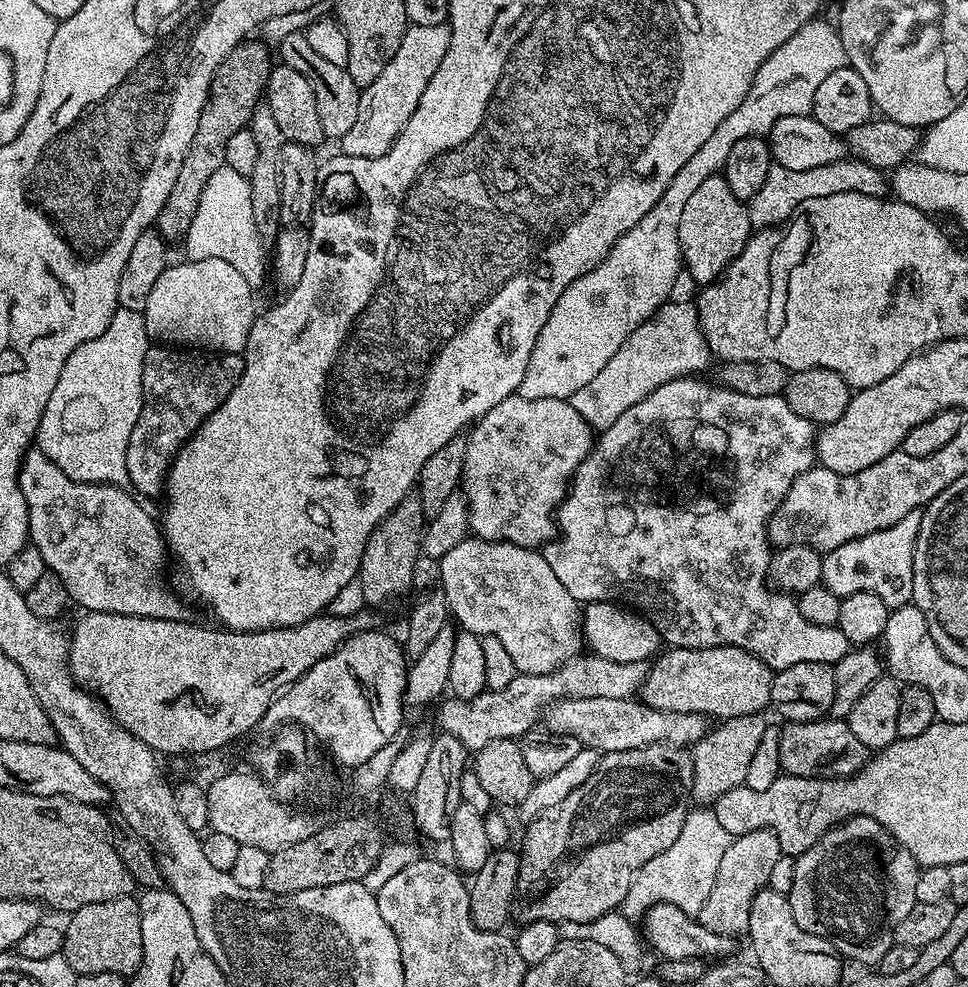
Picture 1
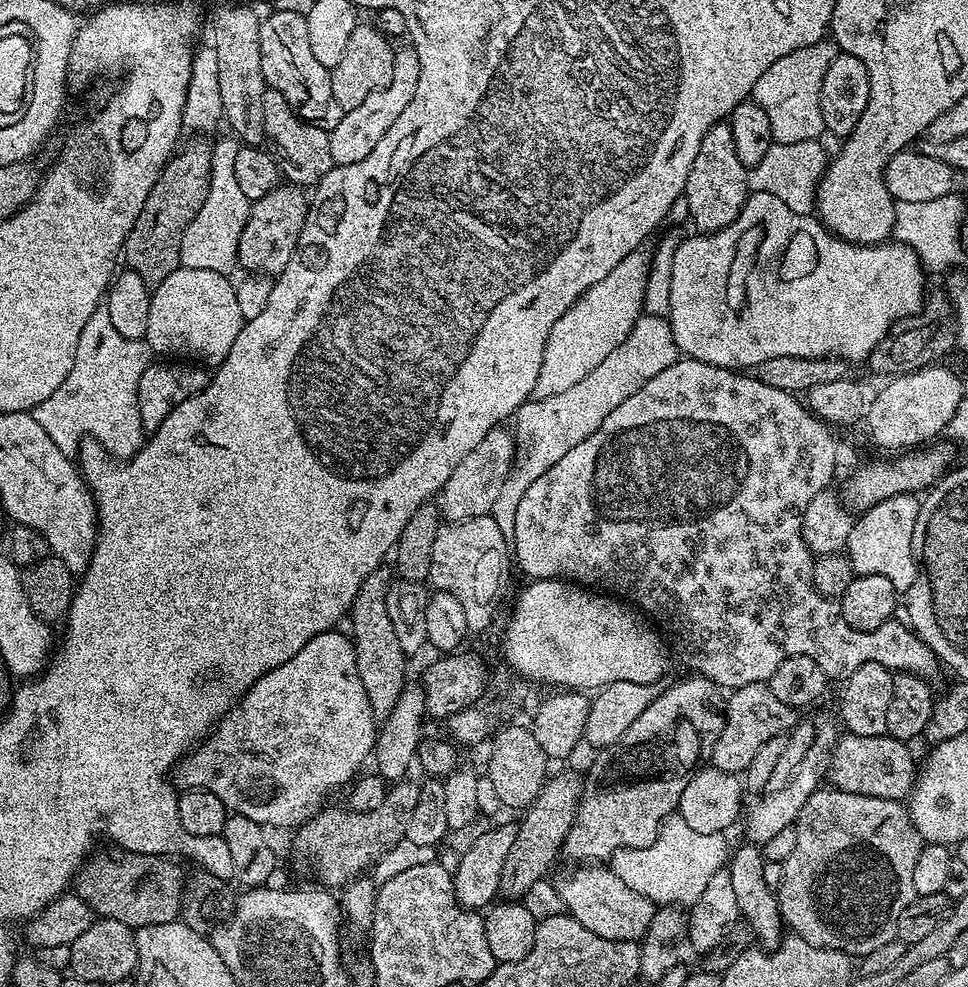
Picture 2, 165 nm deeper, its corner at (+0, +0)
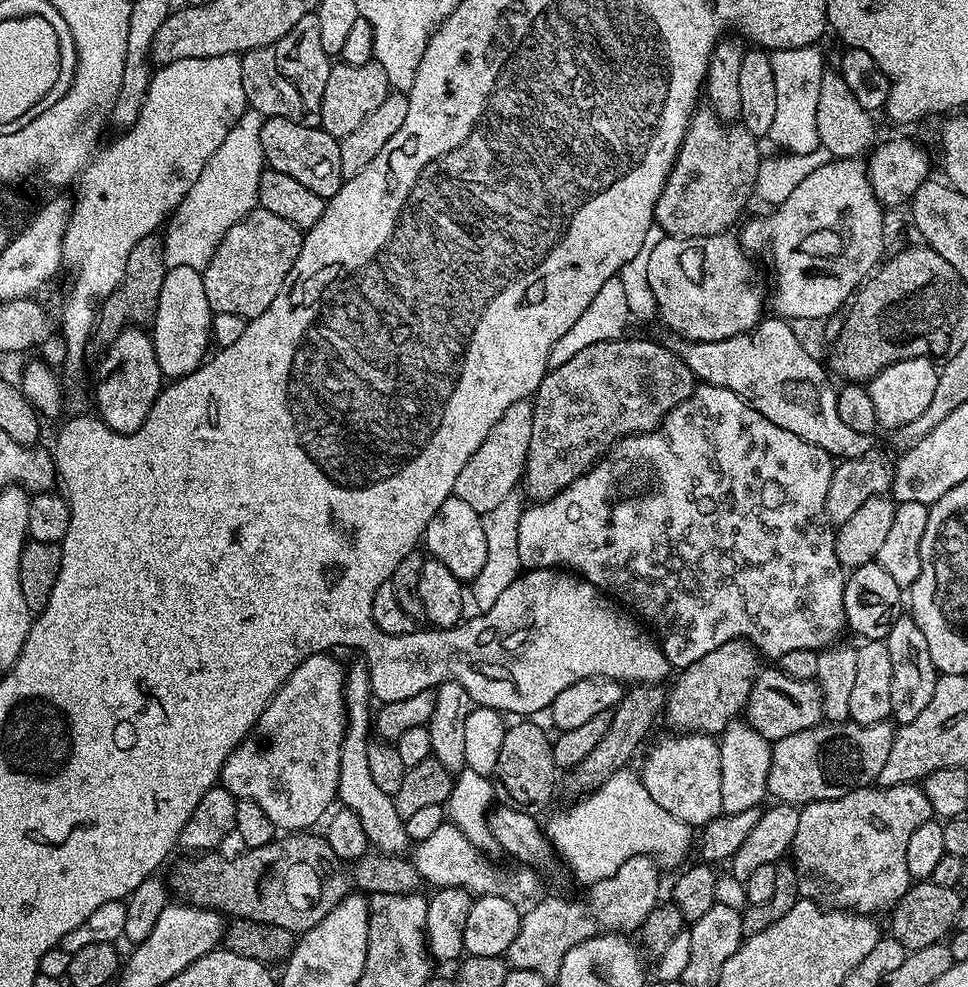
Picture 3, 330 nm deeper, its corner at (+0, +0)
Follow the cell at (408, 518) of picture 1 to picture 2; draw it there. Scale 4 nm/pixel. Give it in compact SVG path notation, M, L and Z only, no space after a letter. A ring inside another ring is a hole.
M382 566L374 570L362 582L350 613L352 622L350 636L352 645L356 647L358 676L362 678L362 686L366 686L366 696L370 698L370 710L374 710L377 721L380 722L387 718L394 710L394 706L398 706L399 695L402 694L408 680L406 678L409 661L398 642L394 625L390 622L390 613L386 610L388 585L393 579L394 572L391 567Z

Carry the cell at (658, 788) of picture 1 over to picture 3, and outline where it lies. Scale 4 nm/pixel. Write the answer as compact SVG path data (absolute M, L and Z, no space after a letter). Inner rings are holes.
M731 640L718 646L718 650L710 650L710 654L698 658L698 662L677 675L680 677L677 678L676 685L667 689L663 715L668 716L669 722L676 727L673 729L680 734L723 733L724 727L745 711L760 663L762 664L760 653L746 640Z

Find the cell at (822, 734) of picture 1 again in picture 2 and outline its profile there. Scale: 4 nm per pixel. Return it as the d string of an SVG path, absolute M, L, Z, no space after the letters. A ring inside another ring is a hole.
M887 734L883 736L841 735L836 741L828 763L827 779L831 787L841 788L852 794L907 801L918 775L918 760L912 757L912 752L908 748L911 747L905 741L896 740Z

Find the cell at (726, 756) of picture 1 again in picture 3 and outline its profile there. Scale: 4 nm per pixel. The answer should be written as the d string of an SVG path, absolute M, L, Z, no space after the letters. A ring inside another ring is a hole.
M768 666L759 673L746 705L746 722L770 742L798 734L798 730L815 728L824 720L824 695L816 680L799 680Z

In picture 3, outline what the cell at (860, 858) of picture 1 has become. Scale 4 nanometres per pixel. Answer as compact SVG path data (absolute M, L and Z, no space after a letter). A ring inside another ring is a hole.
M916 782L889 788L869 786L848 792L842 798L811 800L800 808L798 834L791 847L793 855L796 854L794 863L801 897L829 908L855 910L861 914L887 913L895 908L910 887L906 846L914 830L934 816L930 798L926 798L923 787Z

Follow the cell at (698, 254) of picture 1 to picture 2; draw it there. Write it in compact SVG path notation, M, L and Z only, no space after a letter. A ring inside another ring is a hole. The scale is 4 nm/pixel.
M721 122L710 126L710 130L706 130L706 138L702 138L702 146L698 146L694 166L690 166L683 195L683 199L688 202L688 220L696 223L697 233L717 232L738 218L750 195L748 173L749 169L738 162L738 154L734 151L731 123Z

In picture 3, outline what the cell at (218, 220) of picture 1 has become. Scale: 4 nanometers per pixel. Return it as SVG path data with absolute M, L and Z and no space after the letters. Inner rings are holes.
M245 109L210 161L202 166L198 182L190 186L186 198L173 210L163 229L165 269L190 266L203 270L214 258L214 250L218 250L226 230L257 207L258 178L266 167L261 144L265 119L258 109Z

